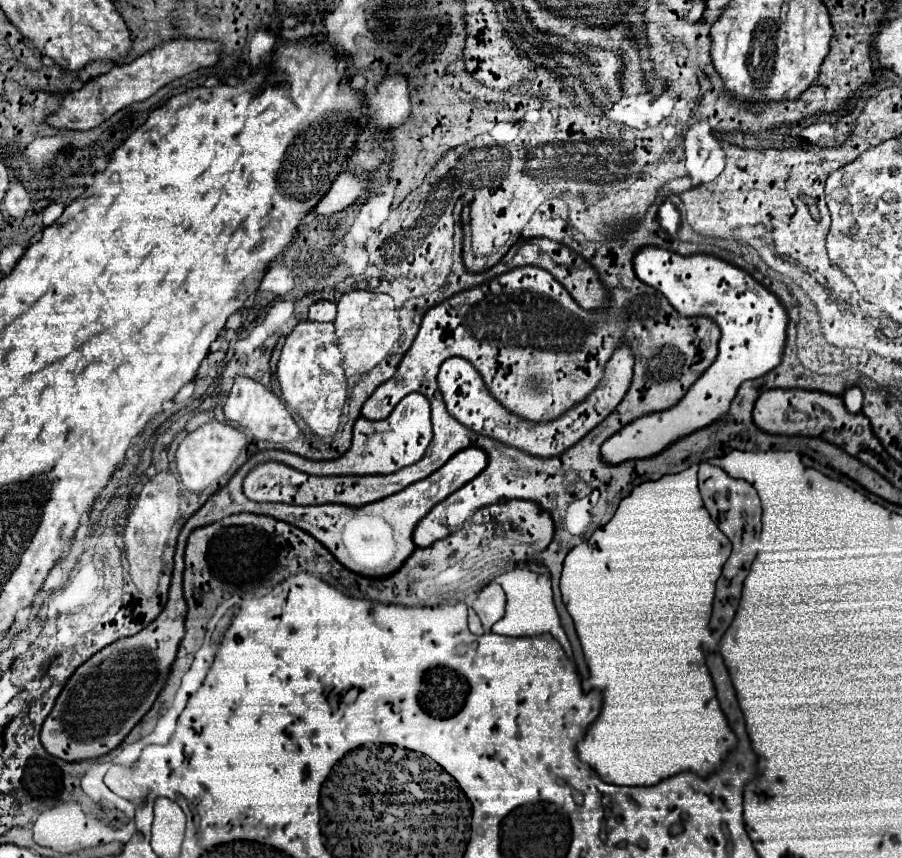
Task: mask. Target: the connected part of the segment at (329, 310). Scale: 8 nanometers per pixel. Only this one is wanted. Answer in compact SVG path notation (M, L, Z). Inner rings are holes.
M318 301L314 305L310 305L310 311L308 311L308 319L312 321L334 321L336 317L336 305L330 303L330 301Z

